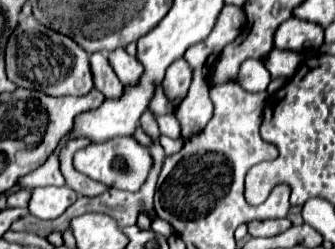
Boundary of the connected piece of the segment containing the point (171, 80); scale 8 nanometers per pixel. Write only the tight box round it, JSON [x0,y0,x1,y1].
[162,58,192,102]

